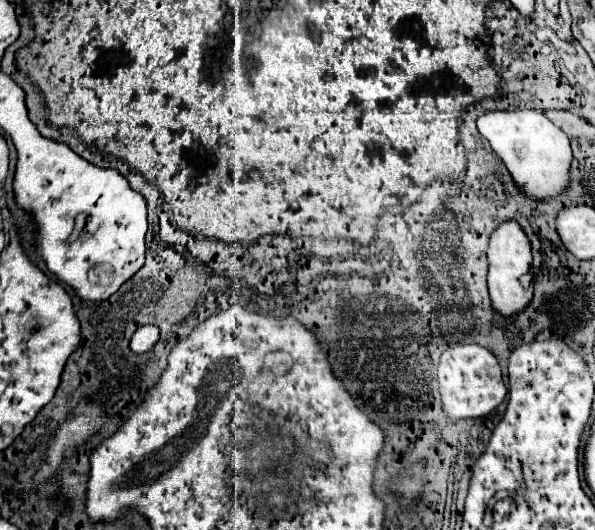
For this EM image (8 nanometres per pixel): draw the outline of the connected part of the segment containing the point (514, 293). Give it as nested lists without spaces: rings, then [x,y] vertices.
[[[505,220],[495,228],[495,232],[491,232],[487,246],[487,262],[489,262],[487,286],[493,308],[503,316],[511,316],[521,308],[525,308],[525,304],[529,304],[533,296],[533,288],[525,288],[521,284],[521,278],[531,272],[531,242],[517,220]]]

